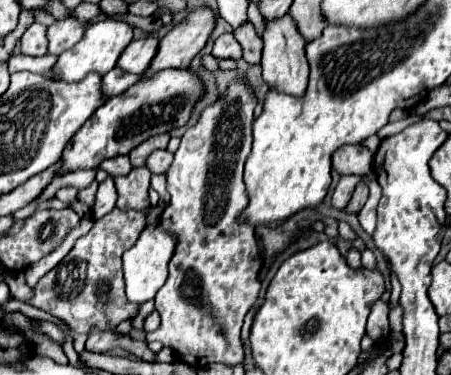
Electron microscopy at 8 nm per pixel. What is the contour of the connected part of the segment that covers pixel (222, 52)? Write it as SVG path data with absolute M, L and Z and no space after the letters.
M222 34L216 42L214 42L214 50L212 50L214 58L230 58L230 60L238 60L242 58L242 48L236 42L236 38L232 34Z

